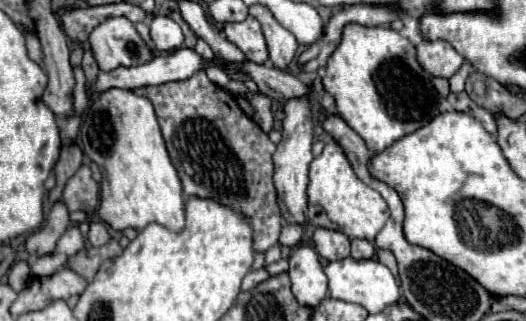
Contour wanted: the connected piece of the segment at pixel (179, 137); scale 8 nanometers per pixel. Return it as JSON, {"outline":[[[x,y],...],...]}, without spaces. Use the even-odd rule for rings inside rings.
{"outline":[[[198,72],[192,78],[182,80],[182,82],[168,82],[162,86],[138,88],[136,94],[146,96],[154,104],[166,148],[182,180],[184,194],[200,196],[200,198],[214,198],[230,206],[232,210],[246,214],[254,228],[254,250],[256,252],[264,252],[270,246],[274,246],[278,242],[280,228],[284,224],[284,218],[280,214],[278,200],[276,200],[276,188],[272,184],[272,174],[274,174],[272,154],[276,150],[276,144],[272,144],[268,134],[240,110],[236,98],[230,92],[216,86],[214,82],[210,82],[206,78],[206,72]]]}

